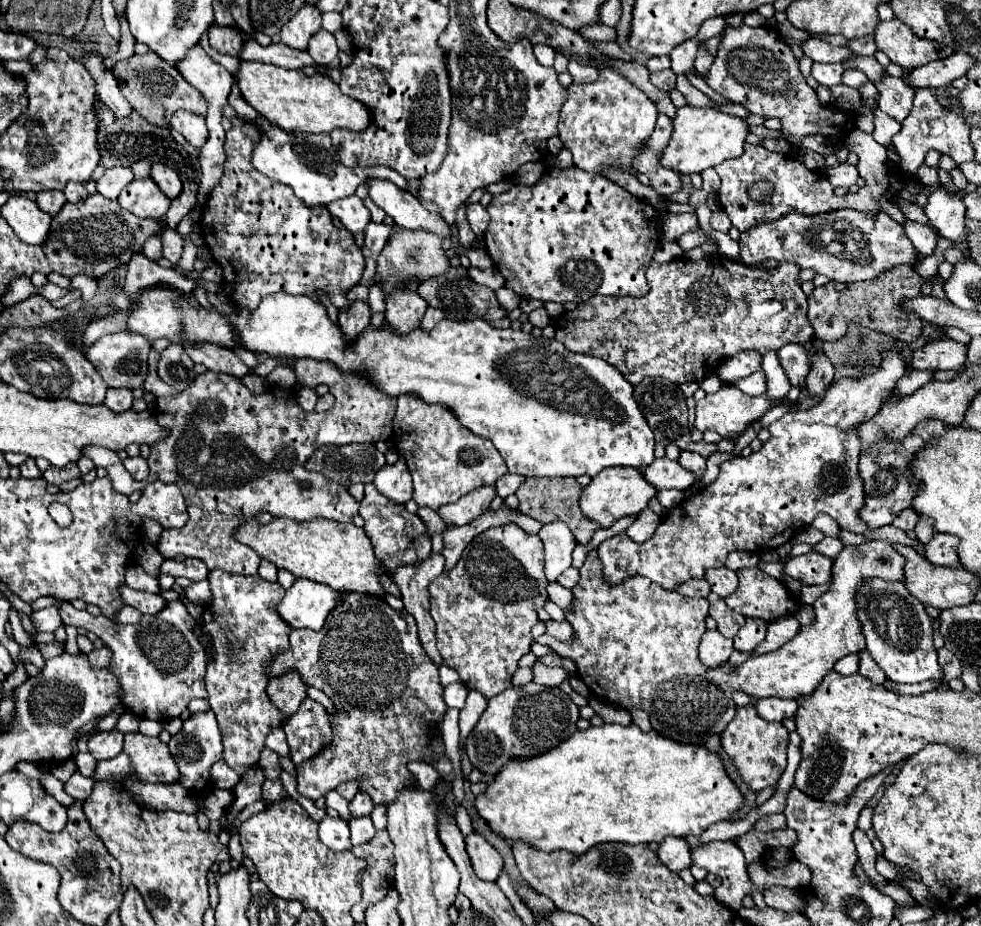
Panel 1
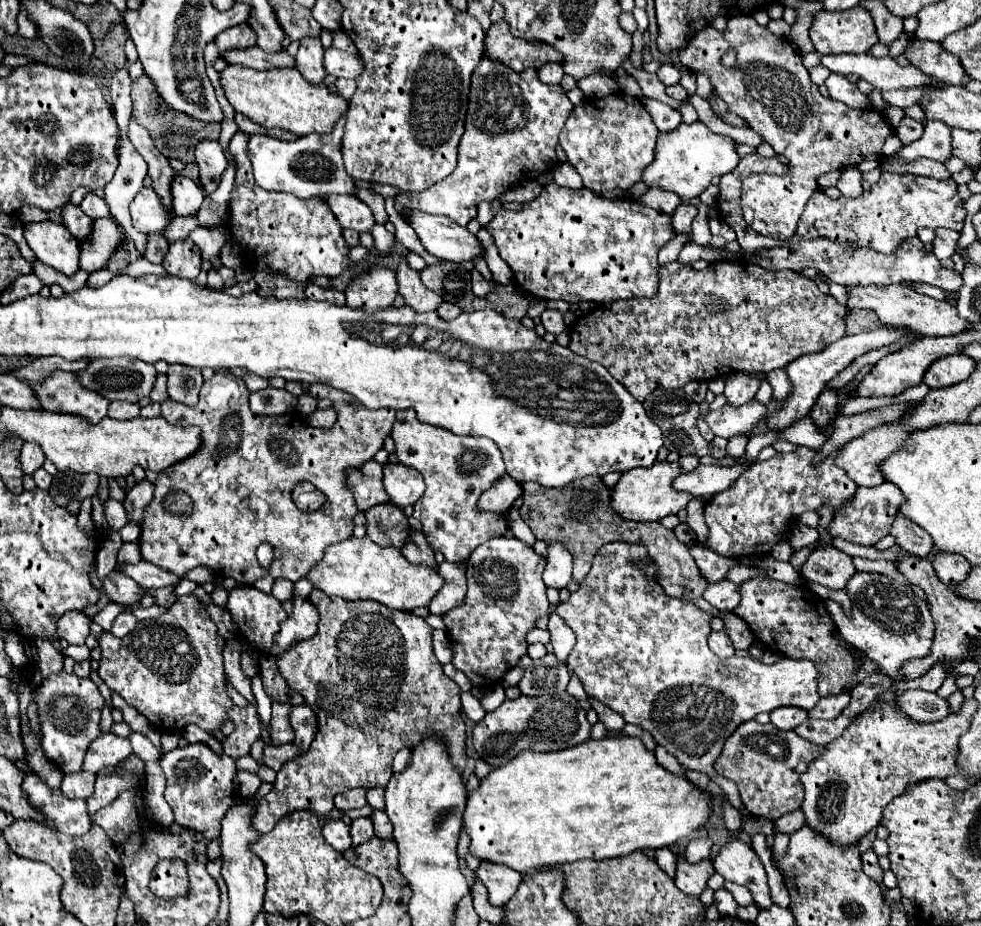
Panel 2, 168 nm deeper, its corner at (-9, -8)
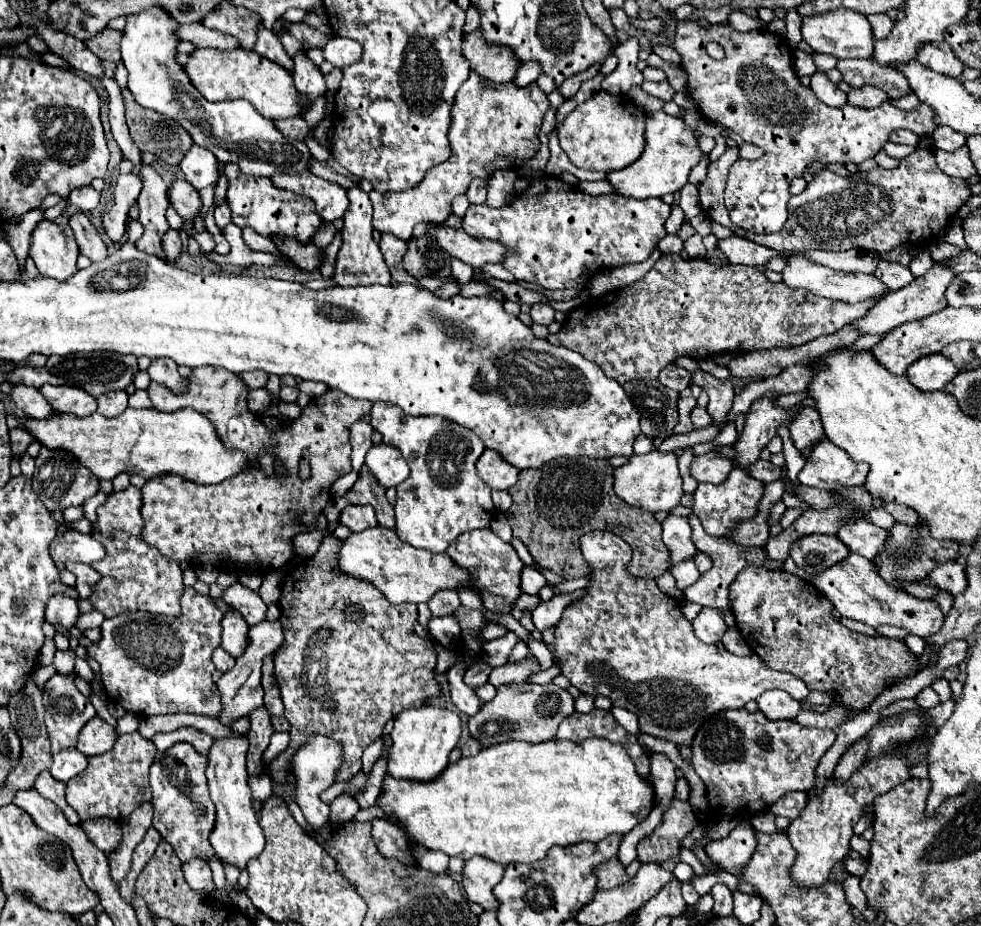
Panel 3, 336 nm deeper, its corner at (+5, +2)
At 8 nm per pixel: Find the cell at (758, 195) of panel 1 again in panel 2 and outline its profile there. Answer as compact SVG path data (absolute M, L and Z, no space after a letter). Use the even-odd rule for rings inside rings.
M751 15L747 17L729 17L727 29L717 31L711 25L702 29L691 39L689 47L679 55L681 63L689 71L707 71L711 77L711 84L715 93L729 105L729 111L739 115L749 123L751 129L763 135L763 139L779 153L789 159L789 175L757 174L751 175L743 181L743 195L741 195L741 207L745 221L763 235L787 239L795 233L797 221L803 213L803 207L807 199L811 197L811 191L817 187L819 175L843 169L843 167L855 167L865 159L881 159L881 147L885 139L893 133L891 125L887 123L885 115L875 109L851 109L843 105L841 101L825 99L817 85L811 81L809 71L803 67L801 55L795 53L795 49L789 45L787 39L773 35L769 29L761 27ZM727 49L735 49L737 63L733 67L725 67L721 63L721 57Z

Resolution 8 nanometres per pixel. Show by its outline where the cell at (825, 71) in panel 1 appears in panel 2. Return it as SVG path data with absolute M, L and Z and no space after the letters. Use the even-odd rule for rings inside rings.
M831 73L825 79L825 85L829 89L831 99L841 101L841 103L845 103L845 105L849 105L853 109L867 109L869 107L869 99L847 77L837 75L837 73Z

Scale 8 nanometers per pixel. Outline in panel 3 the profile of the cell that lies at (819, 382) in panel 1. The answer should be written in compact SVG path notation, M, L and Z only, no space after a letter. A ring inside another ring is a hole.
M813 407L801 409L797 419L789 425L789 431L791 431L791 439L799 451L813 449L819 441L825 439L823 425L821 425L817 411Z

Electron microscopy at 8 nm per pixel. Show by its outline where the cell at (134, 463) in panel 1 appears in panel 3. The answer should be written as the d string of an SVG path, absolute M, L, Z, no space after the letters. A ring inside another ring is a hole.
M127 487L125 491L111 493L109 499L97 507L97 521L91 523L91 535L105 547L105 559L91 563L91 567L101 573L101 579L93 585L93 593L87 601L95 611L101 611L107 619L121 613L161 613L161 615L181 615L181 595L183 595L183 571L177 561L167 559L159 549L147 545L141 537L143 517L141 517L141 491L137 487Z

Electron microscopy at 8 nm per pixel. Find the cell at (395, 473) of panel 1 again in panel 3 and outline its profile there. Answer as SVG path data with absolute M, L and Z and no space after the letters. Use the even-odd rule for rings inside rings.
M387 443L373 445L365 455L365 463L383 487L395 487L409 475L409 467L401 451Z

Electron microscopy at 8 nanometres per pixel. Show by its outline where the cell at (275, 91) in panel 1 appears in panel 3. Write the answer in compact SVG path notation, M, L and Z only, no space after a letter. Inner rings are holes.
M193 49L189 61L185 63L185 73L195 89L207 101L225 101L225 99L247 99L263 117L269 119L287 119L297 117L303 111L299 105L299 93L293 85L293 77L275 65L273 61L257 55L255 51L245 49Z

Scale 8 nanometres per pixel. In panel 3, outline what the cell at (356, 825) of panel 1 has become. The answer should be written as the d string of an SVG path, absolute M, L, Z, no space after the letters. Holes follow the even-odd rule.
M339 795L329 803L329 821L351 821L357 811L359 803L353 799L353 795Z

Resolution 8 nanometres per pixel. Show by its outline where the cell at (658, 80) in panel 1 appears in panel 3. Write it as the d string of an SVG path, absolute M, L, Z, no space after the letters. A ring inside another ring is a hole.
M643 81L643 85L641 85L649 95L653 95L653 97L659 97L661 101L671 101L673 99L673 95L675 95L675 91L673 91L673 87L667 83L667 81L659 81L659 83L649 83L649 81Z

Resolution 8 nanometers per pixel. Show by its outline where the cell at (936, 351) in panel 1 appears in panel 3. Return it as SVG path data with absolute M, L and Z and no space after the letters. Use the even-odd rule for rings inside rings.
M937 355L923 357L907 369L909 381L921 391L939 391L957 375L957 367L947 359Z

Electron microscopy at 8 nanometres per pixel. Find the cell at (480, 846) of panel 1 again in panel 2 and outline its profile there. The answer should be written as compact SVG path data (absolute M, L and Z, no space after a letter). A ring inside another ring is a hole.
M481 861L475 873L487 887L491 905L505 905L515 895L521 883L521 873L517 873L507 865L499 865L491 861Z

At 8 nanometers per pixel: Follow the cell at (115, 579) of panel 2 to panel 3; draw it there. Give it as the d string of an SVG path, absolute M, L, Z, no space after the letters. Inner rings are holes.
M69 561L69 563L65 563L65 569L71 571L71 573L77 577L77 585L75 585L75 589L79 591L81 599L89 597L93 585L101 579L99 573L97 573L95 569L91 569L89 565L85 565L85 563L73 563L73 561Z

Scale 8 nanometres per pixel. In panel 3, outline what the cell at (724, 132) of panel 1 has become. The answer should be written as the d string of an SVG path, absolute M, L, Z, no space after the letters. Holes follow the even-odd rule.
M663 111L651 113L647 117L647 145L645 153L629 167L619 169L617 173L607 173L607 181L611 183L613 191L623 197L633 199L647 199L647 197L661 197L667 193L677 193L689 179L689 171L701 159L701 151L697 147L695 131L687 129L681 117L671 117Z

